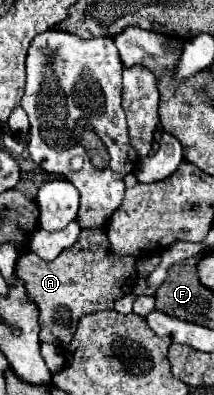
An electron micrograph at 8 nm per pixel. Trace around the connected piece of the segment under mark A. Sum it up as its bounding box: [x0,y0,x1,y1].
[16,228,136,350]

